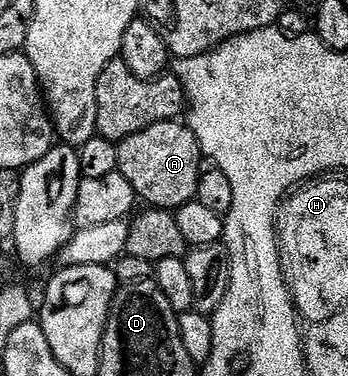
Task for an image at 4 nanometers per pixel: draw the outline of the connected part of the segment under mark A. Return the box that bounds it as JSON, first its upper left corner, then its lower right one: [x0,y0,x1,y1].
[117,119,204,211]

